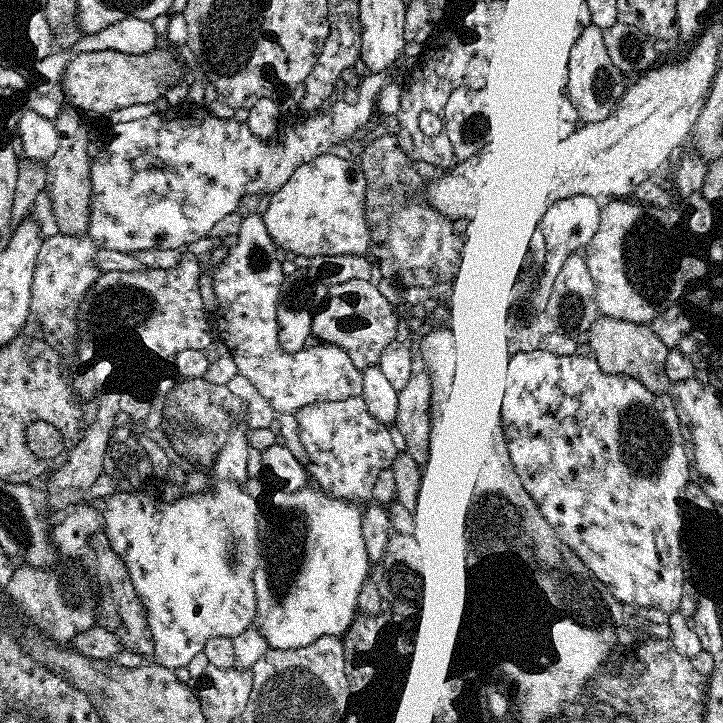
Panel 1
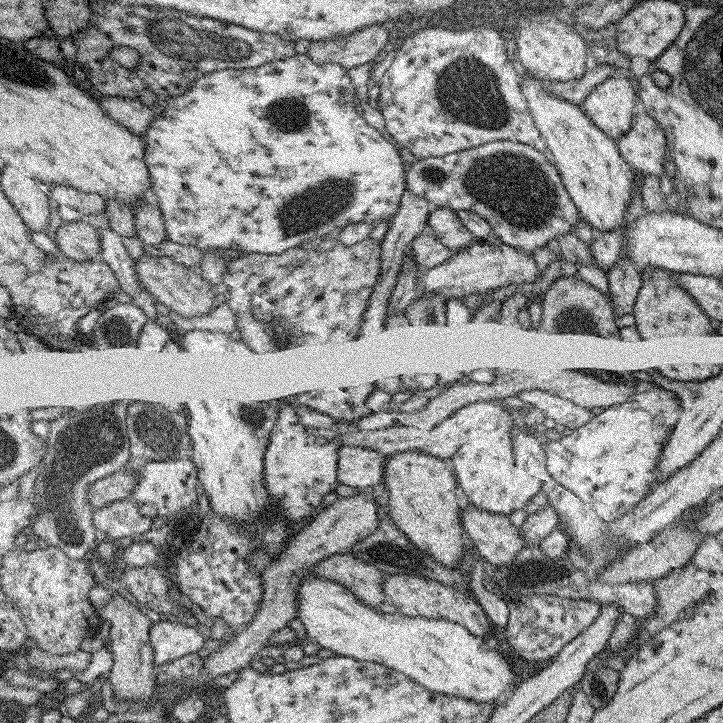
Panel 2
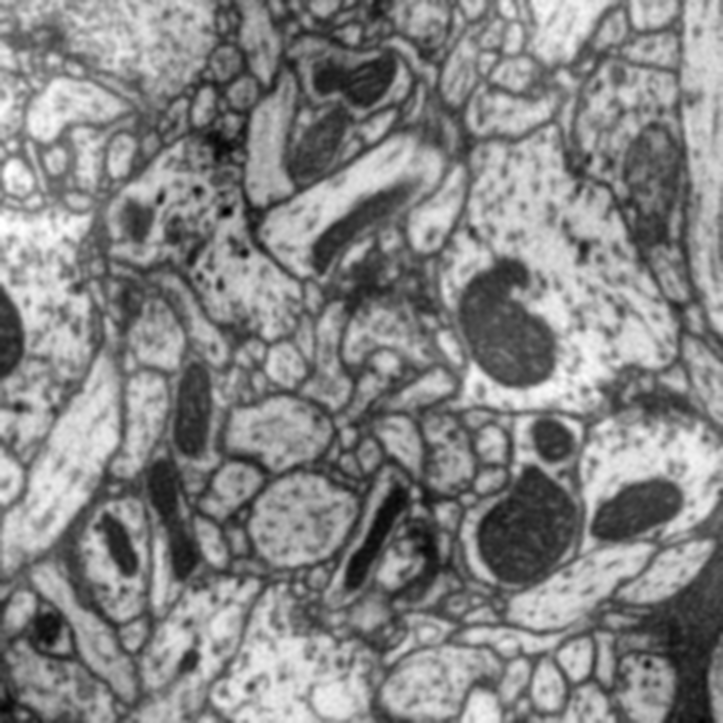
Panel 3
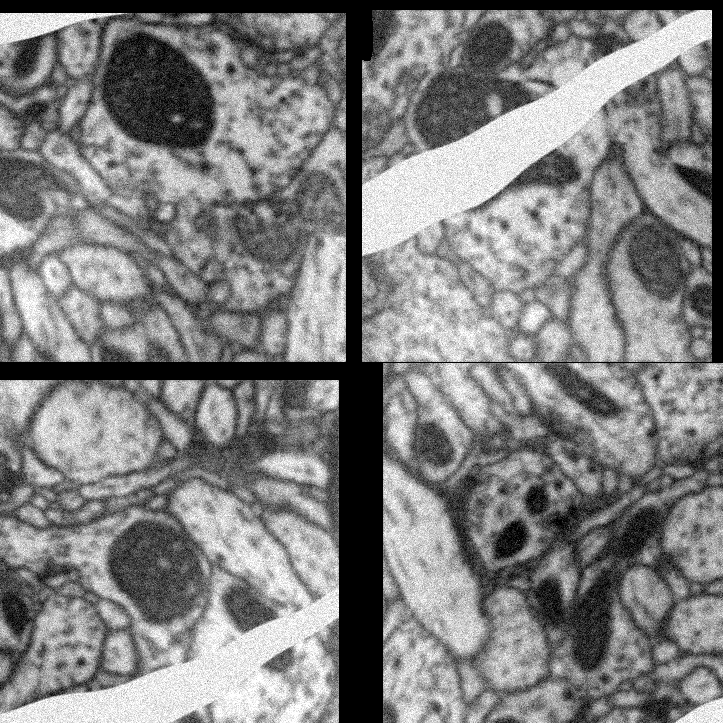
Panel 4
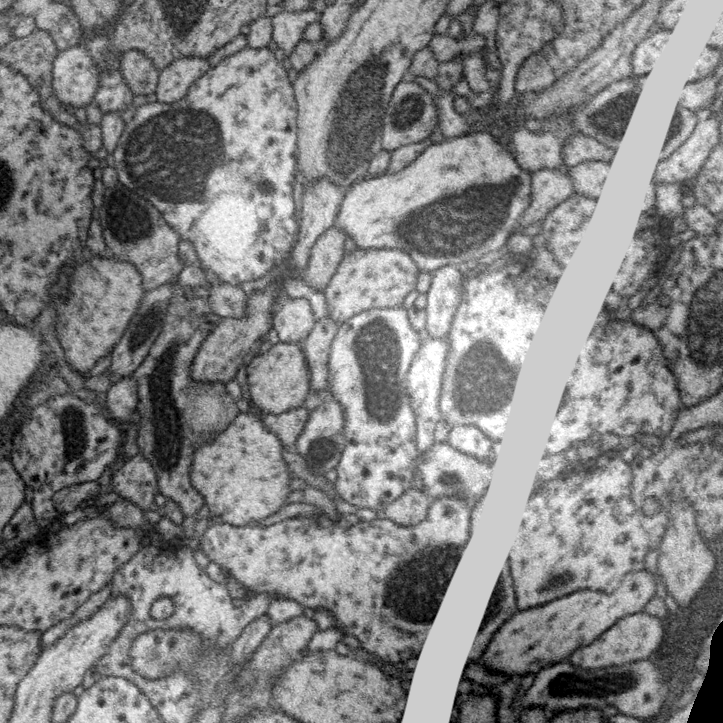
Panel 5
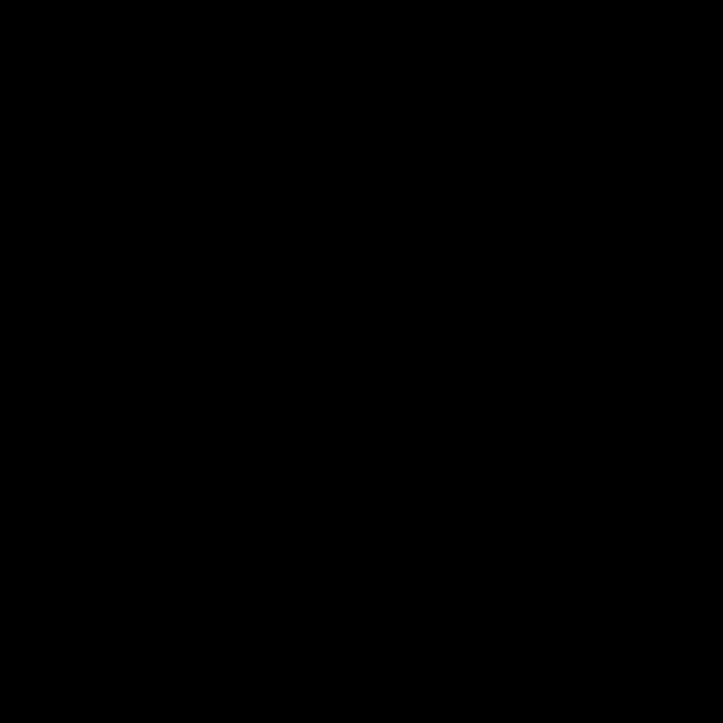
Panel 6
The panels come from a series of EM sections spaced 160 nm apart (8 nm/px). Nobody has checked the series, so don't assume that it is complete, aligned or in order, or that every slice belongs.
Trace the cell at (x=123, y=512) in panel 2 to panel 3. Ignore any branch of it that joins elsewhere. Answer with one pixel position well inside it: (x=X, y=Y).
(x=243, y=92)

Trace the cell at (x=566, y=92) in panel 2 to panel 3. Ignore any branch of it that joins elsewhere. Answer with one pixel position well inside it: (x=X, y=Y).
(x=604, y=661)

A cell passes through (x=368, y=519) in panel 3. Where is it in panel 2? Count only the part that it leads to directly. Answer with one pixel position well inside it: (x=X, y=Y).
(x=557, y=408)

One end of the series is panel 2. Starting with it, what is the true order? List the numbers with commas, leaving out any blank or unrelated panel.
2, 3, 4, 5, 1

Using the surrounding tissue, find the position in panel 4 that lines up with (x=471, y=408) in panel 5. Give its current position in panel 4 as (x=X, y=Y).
(x=149, y=49)

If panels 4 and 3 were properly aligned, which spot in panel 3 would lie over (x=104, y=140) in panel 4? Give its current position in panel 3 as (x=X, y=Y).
(x=463, y=265)

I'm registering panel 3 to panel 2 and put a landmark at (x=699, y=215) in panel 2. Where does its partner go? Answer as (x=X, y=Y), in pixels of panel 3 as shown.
(x=506, y=709)

